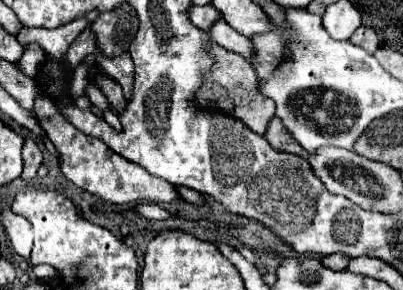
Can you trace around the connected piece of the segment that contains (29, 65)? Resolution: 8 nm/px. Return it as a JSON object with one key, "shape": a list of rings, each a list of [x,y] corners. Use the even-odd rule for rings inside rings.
{"shape":[[[29,43],[24,47],[24,53],[22,59],[20,59],[20,68],[21,71],[29,77],[34,77],[38,71],[40,63],[44,61],[45,51],[40,49],[38,44]]]}

